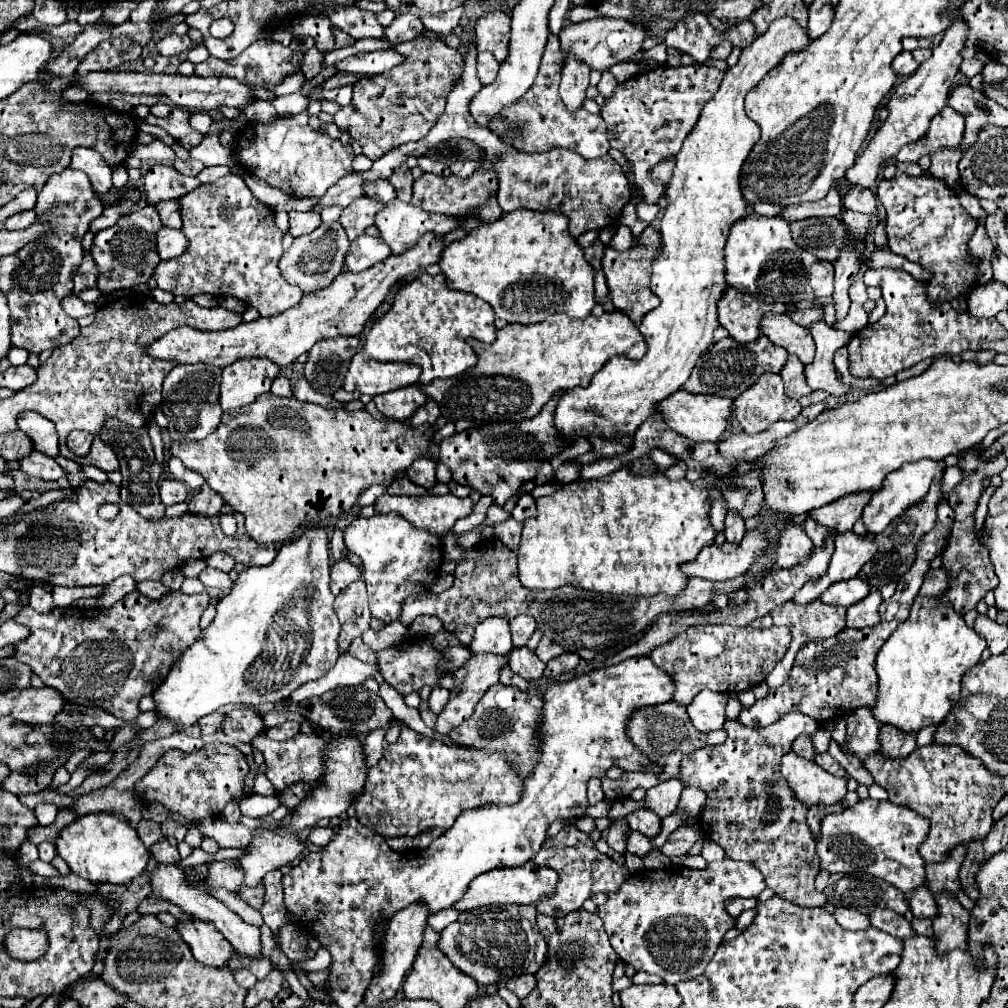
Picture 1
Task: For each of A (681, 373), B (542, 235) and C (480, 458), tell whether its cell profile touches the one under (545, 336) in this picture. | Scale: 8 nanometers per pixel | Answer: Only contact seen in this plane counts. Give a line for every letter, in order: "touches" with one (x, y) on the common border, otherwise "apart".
A: touches (610, 358)
B: touches (549, 317)
C: touches (511, 421)

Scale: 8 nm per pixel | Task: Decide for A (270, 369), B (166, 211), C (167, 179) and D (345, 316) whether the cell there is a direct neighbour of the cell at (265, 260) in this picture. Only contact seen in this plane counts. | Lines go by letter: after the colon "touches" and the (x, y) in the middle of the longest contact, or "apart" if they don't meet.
A: apart
B: touches (179, 214)
C: touches (188, 192)
D: touches (284, 310)

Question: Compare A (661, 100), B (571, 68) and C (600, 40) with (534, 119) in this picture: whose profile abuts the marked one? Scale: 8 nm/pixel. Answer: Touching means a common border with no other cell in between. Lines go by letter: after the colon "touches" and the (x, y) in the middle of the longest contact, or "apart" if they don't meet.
A: touches (606, 129)
B: touches (558, 91)
C: touches (560, 47)

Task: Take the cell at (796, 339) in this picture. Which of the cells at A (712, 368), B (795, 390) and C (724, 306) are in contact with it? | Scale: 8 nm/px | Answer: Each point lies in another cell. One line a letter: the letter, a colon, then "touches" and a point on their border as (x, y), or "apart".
A: touches (775, 344)
B: touches (798, 359)
C: touches (768, 312)

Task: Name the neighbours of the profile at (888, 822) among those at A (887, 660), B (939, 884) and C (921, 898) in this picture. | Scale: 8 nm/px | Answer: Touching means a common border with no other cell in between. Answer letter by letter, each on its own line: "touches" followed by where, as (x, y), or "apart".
A: apart
B: touches (924, 873)
C: touches (914, 888)

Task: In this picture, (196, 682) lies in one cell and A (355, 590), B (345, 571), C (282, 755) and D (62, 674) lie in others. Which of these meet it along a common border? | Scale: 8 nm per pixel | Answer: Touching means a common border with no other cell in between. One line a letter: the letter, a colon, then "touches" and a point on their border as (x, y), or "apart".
A: touches (339, 624)
B: touches (329, 582)
C: apart
D: touches (175, 661)

